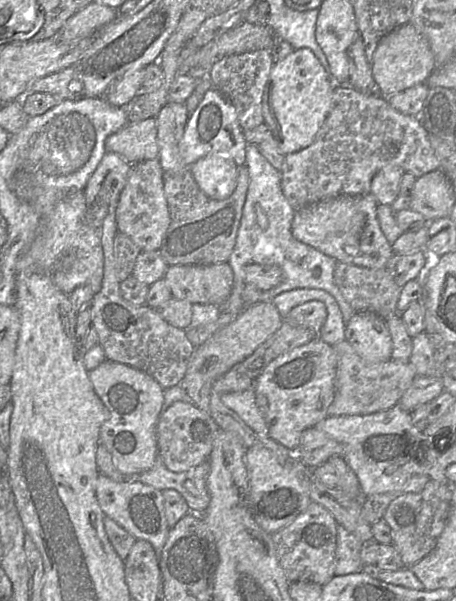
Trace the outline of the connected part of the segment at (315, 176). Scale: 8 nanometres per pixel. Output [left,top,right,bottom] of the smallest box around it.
[282,85,440,209]

